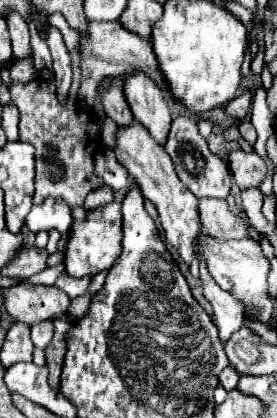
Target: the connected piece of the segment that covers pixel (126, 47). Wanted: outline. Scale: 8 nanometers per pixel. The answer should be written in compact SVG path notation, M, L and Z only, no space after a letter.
M111 21L111 23L89 23L89 37L81 35L81 69L83 69L83 83L79 89L79 103L87 109L93 107L93 99L95 99L95 87L103 77L119 77L119 75L127 75L131 71L145 71L149 73L155 83L165 91L165 97L171 99L171 93L167 91L167 83L163 83L163 71L159 71L159 63L155 63L155 51L151 51L151 39L143 39L139 35L131 35L131 31L127 31L125 27L121 27L119 21Z

